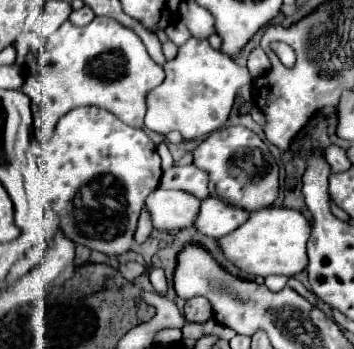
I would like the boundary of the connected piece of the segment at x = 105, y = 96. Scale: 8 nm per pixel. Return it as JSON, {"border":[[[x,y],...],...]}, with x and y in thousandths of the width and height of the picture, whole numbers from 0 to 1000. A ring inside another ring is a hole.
{"border":[[[271,46],[232,80],[181,63],[147,97],[136,138],[124,183],[102,178],[96,195],[68,201],[73,218],[56,252],[90,287],[96,390],[119,418],[147,395],[169,332],[220,304],[277,304],[328,327],[362,361],[407,361],[412,275],[424,252],[458,241],[469,212],[424,172],[401,115],[367,80],[299,46]]]}

